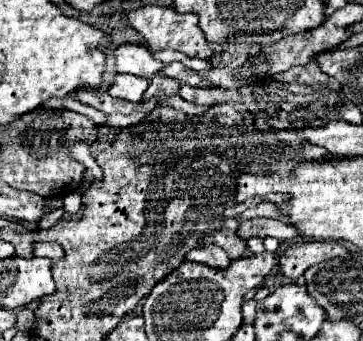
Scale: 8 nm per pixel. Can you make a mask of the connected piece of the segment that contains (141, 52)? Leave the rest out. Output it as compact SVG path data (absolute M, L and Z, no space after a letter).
M122 44L116 48L116 70L140 78L152 78L162 70L162 62L144 44Z

